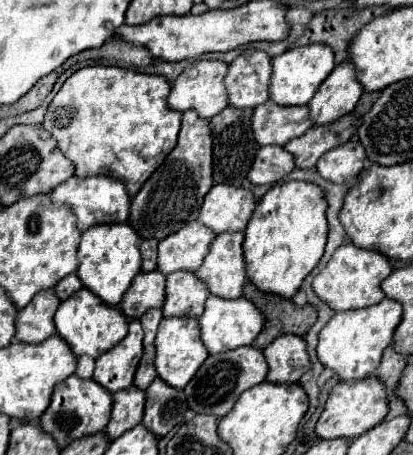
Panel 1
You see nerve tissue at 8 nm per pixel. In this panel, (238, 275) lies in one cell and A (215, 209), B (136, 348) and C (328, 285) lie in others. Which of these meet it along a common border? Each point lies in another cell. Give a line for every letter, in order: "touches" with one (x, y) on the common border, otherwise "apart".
A: touches (229, 231)
B: apart
C: apart

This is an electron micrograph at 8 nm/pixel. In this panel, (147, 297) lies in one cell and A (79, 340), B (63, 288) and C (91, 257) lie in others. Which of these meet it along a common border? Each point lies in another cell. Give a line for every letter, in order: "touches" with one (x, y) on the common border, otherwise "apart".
A: touches (124, 312)
B: apart
C: touches (129, 287)

